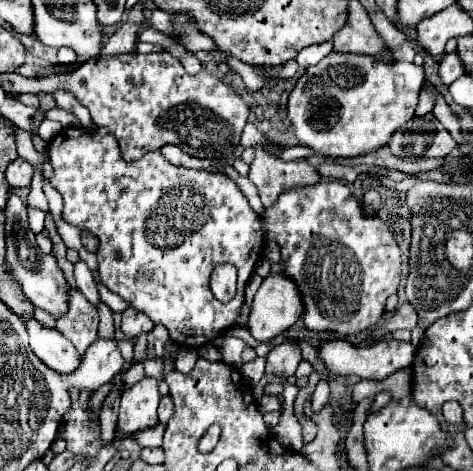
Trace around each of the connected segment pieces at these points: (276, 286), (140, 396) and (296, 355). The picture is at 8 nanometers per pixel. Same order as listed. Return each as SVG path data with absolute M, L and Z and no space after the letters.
M283 271L281 273L271 273L263 279L259 291L255 293L251 315L249 315L249 321L247 321L247 329L251 331L251 335L255 339L267 341L267 339L277 337L283 331L287 331L293 323L297 323L303 317L303 313L305 313L303 297L301 297L301 291L299 291L297 283L291 277L287 277Z
M143 377L139 383L123 391L121 407L119 407L117 439L133 431L157 425L159 423L157 419L159 399L161 395L157 391L157 379L151 379L151 377Z
M281 343L269 351L265 375L287 379L295 375L299 363L301 363L301 349L291 343Z

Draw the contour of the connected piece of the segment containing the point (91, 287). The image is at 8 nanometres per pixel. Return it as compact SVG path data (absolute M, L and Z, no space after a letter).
M77 261L77 263L73 265L73 275L75 275L77 287L81 289L81 293L83 293L93 305L97 305L97 303L99 303L99 295L97 295L97 287L95 287L95 281L93 281L93 275L91 275L89 267L87 267L83 261Z

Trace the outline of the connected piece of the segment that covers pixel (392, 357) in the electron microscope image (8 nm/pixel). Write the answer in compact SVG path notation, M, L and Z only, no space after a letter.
M329 339L329 341L321 341L317 347L317 357L323 361L323 365L327 367L327 371L335 377L347 377L347 375L357 375L363 379L385 379L391 373L395 373L397 369L409 367L415 355L415 347L413 343L405 343L405 341L395 341L395 339L381 339L371 347L357 347L351 345L345 339Z

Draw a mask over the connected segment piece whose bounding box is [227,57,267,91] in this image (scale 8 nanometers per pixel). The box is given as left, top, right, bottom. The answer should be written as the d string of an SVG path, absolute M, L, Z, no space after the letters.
M228 57L227 63L230 67L233 67L235 71L239 71L239 73L241 73L241 77L243 77L243 83L245 83L245 89L247 89L247 91L257 91L257 89L261 89L261 87L265 87L265 85L267 85L267 79L263 79L263 77L261 77L253 67L249 67L249 65L241 63L239 59Z

